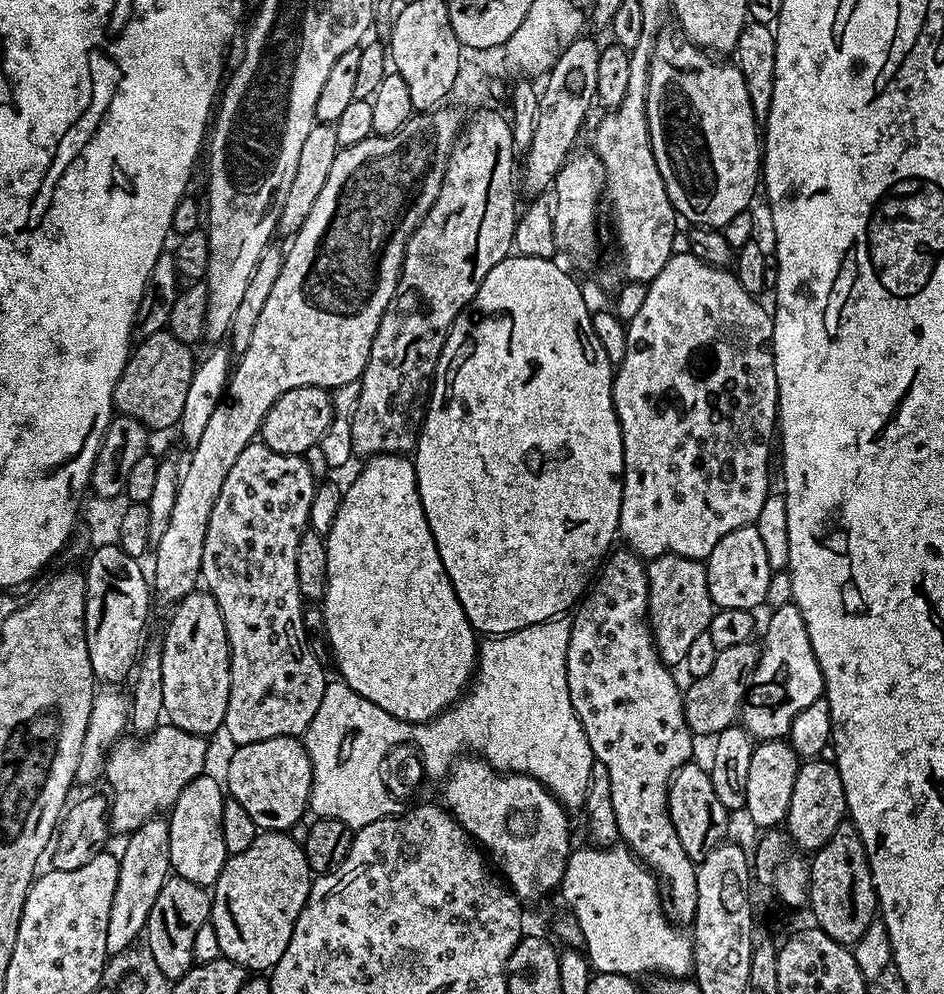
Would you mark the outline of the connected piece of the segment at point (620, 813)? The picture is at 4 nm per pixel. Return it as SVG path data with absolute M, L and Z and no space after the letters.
M620 546L620 549L618 548L611 553L610 558L605 559L590 591L579 601L578 607L575 609L576 616L571 617L572 629L570 630L568 657L566 658L566 678L569 684L570 702L573 703L576 717L580 719L582 730L590 742L590 750L594 760L602 762L606 766L607 773L610 774L611 801L614 806L614 815L617 818L619 839L623 841L629 852L634 853L640 863L646 864L652 869L660 885L660 901L668 919L677 926L688 926L696 917L696 907L698 906L697 865L686 854L686 850L682 850L682 842L678 842L678 830L674 830L674 822L670 822L668 788L675 773L693 759L692 743L694 743L694 737L692 731L688 729L688 723L684 717L684 698L681 685L676 685L676 680L672 677L673 669L661 660L656 649L656 639L652 637L652 629L648 623L648 569L645 561L627 547Z

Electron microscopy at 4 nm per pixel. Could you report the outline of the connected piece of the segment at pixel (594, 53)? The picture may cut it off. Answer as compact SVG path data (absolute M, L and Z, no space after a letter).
M573 39L561 51L560 57L556 59L556 65L552 67L551 72L547 73L543 81L545 84L539 93L540 105L534 126L534 136L528 150L522 156L524 188L528 192L536 192L532 194L544 194L547 188L549 191L553 187L556 176L577 147L576 139L580 136L580 127L583 126L588 111L594 108L601 45L584 39Z

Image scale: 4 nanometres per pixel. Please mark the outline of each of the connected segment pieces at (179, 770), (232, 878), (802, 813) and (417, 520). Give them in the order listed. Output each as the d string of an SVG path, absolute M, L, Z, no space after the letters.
M167 722L161 723L143 739L128 734L117 740L102 769L105 781L116 780L116 805L113 803L110 808L111 831L131 834L147 820L167 813L185 786L205 771L208 743L205 737L192 736Z
M261 831L254 838L254 843L242 854L228 857L222 874L211 889L212 915L210 923L214 926L214 934L218 934L220 955L225 960L233 960L241 964L245 970L256 974L264 974L271 970L286 954L286 946L290 946L290 934L294 934L294 926L298 922L298 914L308 901L312 889L314 873L306 862L303 843L296 840L288 832Z
M805 759L794 778L794 794L790 794L786 831L792 843L801 850L821 848L835 834L837 826L846 820L848 803L842 786L842 774L838 774L831 759L824 759Z
M407 455L373 456L368 464L356 476L356 481L349 488L343 489L344 497L338 506L338 518L334 518L334 526L330 526L326 543L326 594L322 601L328 647L331 659L336 659L339 679L345 680L362 698L374 702L374 706L382 706L386 714L411 724L422 724L439 716L446 708L452 707L464 695L473 679L478 659L478 633L472 627L462 610L462 602L458 602L458 594L442 566L442 558L438 554L438 546L434 542L434 534L428 525L428 519L422 506L422 498L418 494L416 481L416 465Z

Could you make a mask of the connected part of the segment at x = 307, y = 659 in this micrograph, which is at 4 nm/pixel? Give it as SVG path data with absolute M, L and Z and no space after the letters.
M253 442L238 454L238 462L230 466L230 474L226 474L226 482L222 482L222 490L214 502L214 510L210 514L210 522L206 526L206 542L202 546L202 566L200 567L200 580L206 591L218 602L218 610L224 619L226 634L228 635L228 649L232 655L232 685L230 698L226 706L226 718L223 731L233 740L233 745L253 744L262 742L266 738L282 738L283 736L303 737L308 731L314 714L318 714L318 702L322 702L322 694L326 683L324 676L325 665L318 659L308 645L308 634L304 630L305 601L298 590L298 542L302 534L309 531L310 502L314 502L314 490L318 480L311 466L305 462L303 456L278 454L278 450L270 450L263 442Z

